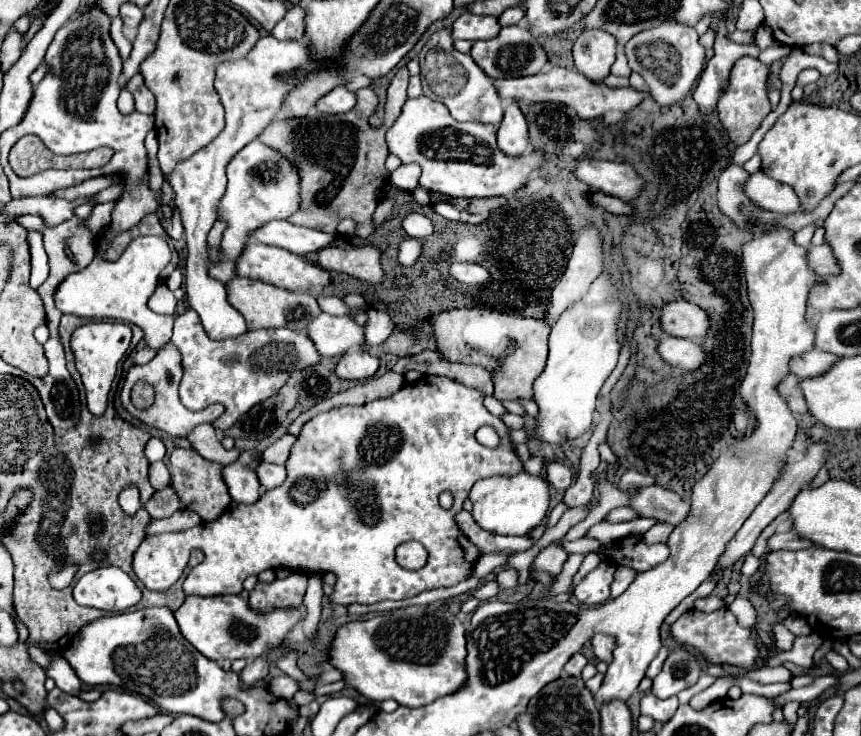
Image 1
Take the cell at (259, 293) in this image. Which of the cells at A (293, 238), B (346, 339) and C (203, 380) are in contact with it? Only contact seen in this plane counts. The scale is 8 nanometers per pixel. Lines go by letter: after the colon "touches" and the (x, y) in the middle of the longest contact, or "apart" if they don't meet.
A: apart
B: touches (310, 321)
C: touches (276, 327)

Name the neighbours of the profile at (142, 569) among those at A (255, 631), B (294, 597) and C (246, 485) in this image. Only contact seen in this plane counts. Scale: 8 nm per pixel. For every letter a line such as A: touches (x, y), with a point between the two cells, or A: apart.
A: touches (213, 595)
B: touches (301, 572)
C: touches (249, 504)

